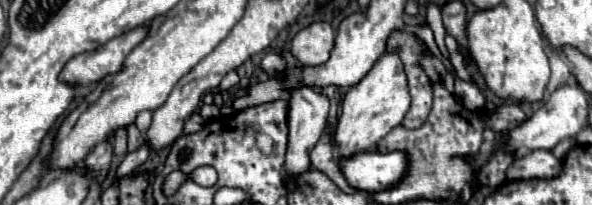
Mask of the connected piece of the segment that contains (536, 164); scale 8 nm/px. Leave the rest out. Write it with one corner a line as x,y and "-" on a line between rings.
532,150
518,156
508,168
508,180
528,180
528,178
554,178
562,172
562,162
556,160
548,150

